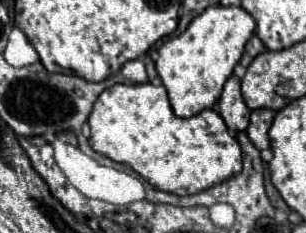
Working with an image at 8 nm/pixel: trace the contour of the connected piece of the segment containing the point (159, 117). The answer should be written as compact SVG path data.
M153 83L113 85L105 89L93 105L93 111L89 115L89 127L91 127L89 143L97 153L117 163L129 165L145 181L149 181L151 185L167 193L195 195L195 193L201 193L203 189L219 185L231 179L233 175L241 173L241 147L225 127L225 121L221 119L221 115L213 109L203 109L201 113L189 119L181 119L173 115L173 109L169 105L167 91L163 85L153 85Z

